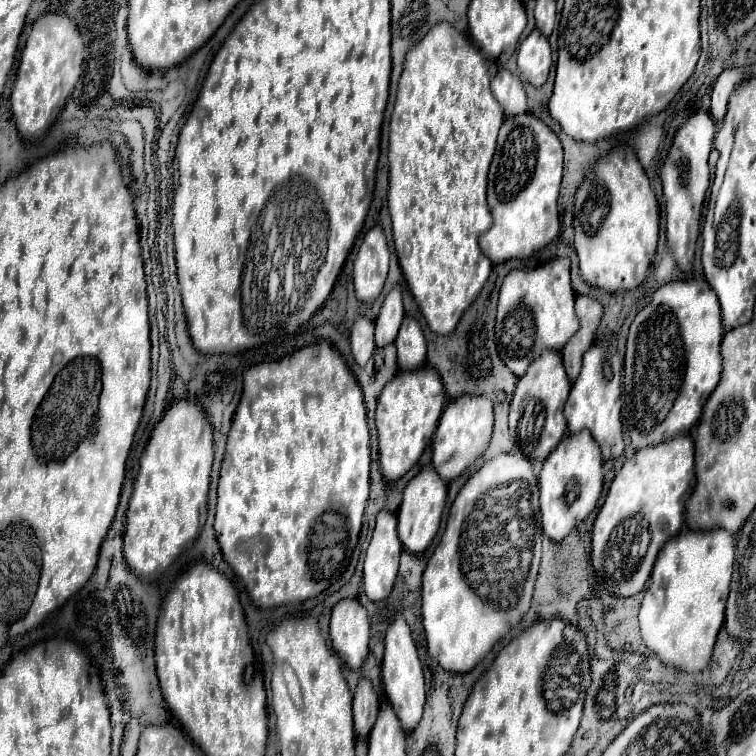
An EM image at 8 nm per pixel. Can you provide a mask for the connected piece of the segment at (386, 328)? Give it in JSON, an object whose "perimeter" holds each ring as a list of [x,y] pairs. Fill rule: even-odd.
{"perimeter":[[[395,285],[387,293],[387,297],[383,301],[383,307],[381,307],[381,313],[379,313],[377,321],[375,321],[375,341],[377,341],[377,347],[385,347],[385,345],[395,341],[403,317],[405,317],[405,311],[403,311],[401,289],[399,289],[399,285]]]}

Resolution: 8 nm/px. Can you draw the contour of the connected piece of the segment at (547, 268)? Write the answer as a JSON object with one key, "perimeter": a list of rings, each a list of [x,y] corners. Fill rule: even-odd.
{"perimeter":[[[555,259],[537,269],[513,269],[501,285],[497,305],[497,345],[503,363],[517,375],[525,375],[543,349],[561,349],[577,333],[579,319],[573,309],[575,291],[569,279],[569,259]]]}

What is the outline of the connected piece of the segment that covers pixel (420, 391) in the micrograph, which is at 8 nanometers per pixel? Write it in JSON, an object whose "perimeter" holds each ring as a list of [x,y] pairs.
{"perimeter":[[[431,367],[417,371],[399,371],[383,389],[377,401],[375,425],[379,431],[379,463],[387,481],[401,479],[421,457],[431,441],[445,407],[441,377]]]}

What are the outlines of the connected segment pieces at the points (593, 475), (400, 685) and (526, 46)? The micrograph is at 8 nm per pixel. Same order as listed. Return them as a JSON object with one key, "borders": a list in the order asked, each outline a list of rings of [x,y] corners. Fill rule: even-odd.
{"borders":[[[[581,431],[577,435],[567,435],[555,451],[545,459],[541,475],[539,475],[539,491],[541,491],[541,521],[543,533],[553,541],[563,541],[579,521],[583,521],[597,505],[599,495],[603,491],[603,459],[601,449],[589,431]]],[[[399,615],[387,629],[385,635],[385,657],[381,665],[381,677],[383,677],[383,689],[387,693],[387,699],[391,707],[397,711],[397,717],[401,721],[401,727],[411,733],[423,715],[423,705],[425,705],[425,677],[423,677],[423,667],[417,655],[415,641],[411,637],[411,629],[405,623],[405,619]]],[[[535,29],[519,47],[517,53],[519,71],[533,87],[541,87],[547,81],[551,63],[553,57],[551,57],[549,41],[541,35],[539,29]]]]}

